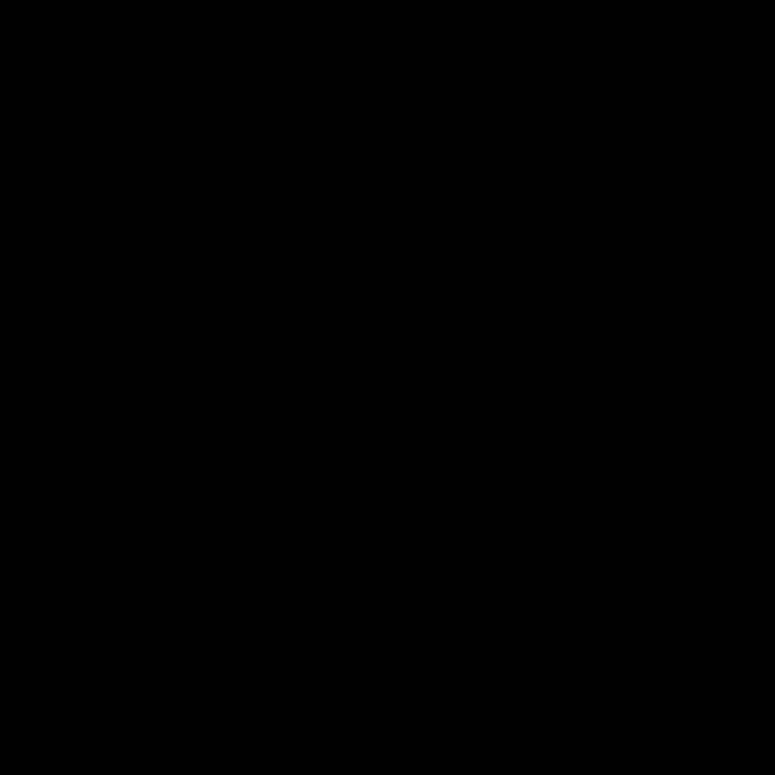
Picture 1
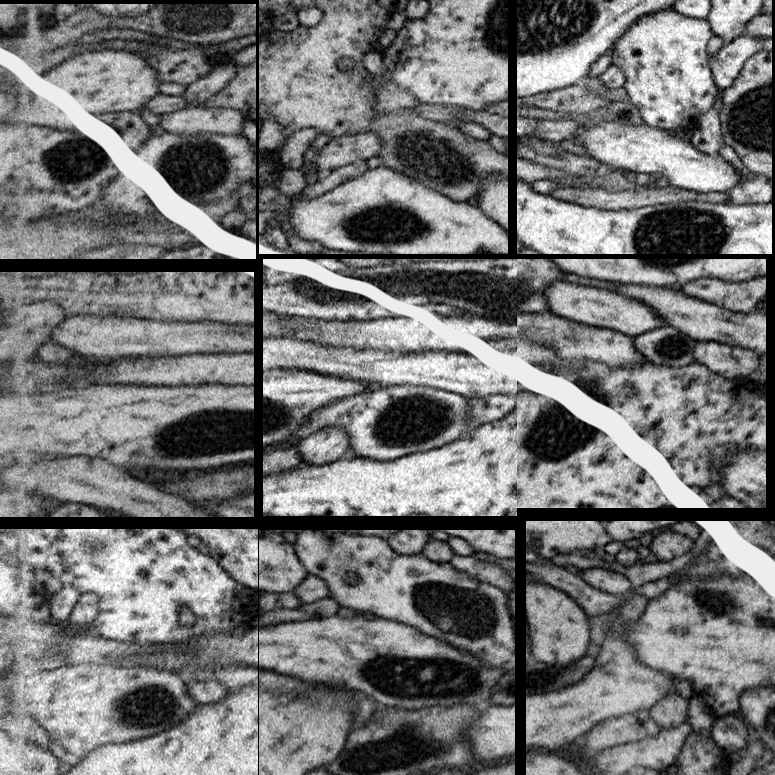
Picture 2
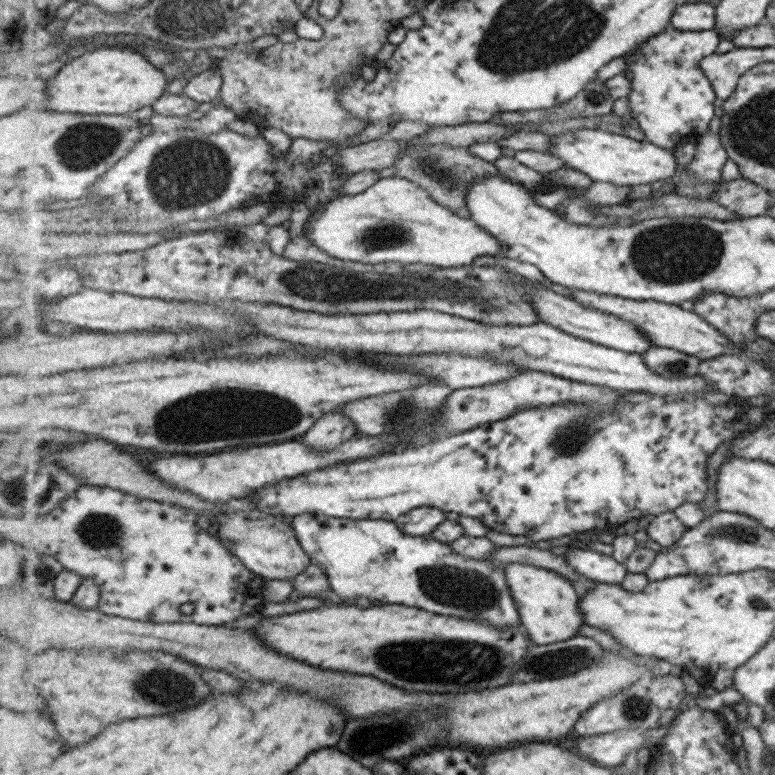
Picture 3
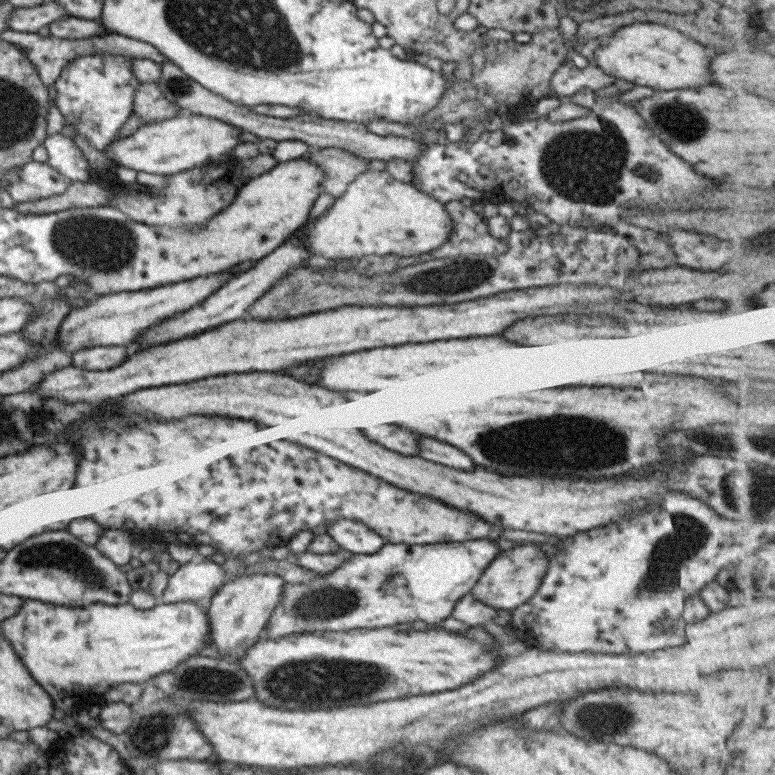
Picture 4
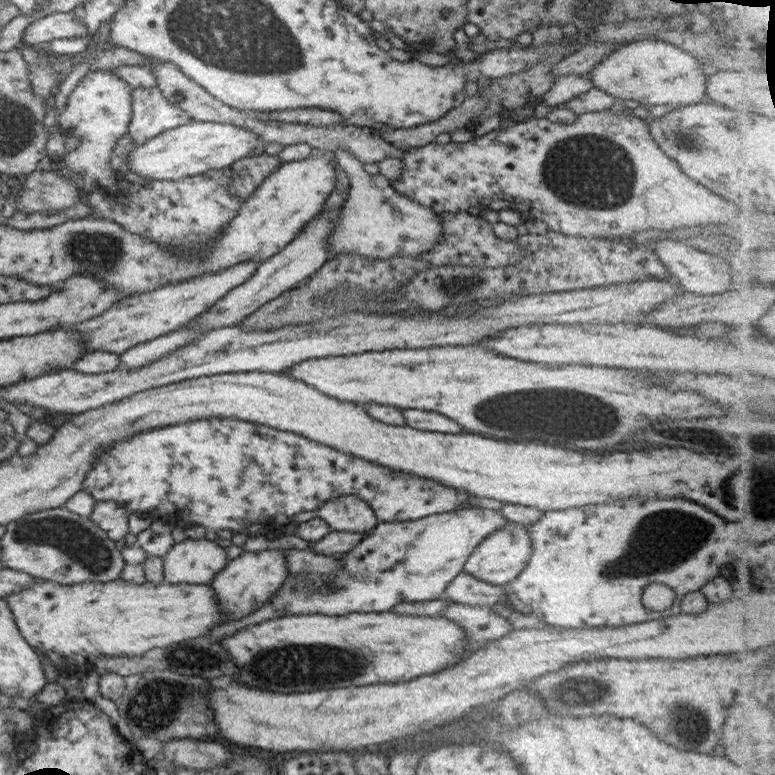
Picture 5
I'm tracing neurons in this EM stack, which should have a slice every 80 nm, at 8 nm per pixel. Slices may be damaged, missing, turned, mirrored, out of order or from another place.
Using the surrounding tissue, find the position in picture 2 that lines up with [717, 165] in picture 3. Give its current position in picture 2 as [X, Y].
[718, 152]

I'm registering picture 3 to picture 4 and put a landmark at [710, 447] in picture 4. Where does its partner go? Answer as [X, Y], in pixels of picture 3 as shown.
[64, 447]

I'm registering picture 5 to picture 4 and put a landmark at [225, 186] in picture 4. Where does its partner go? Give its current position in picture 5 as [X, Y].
[227, 193]

